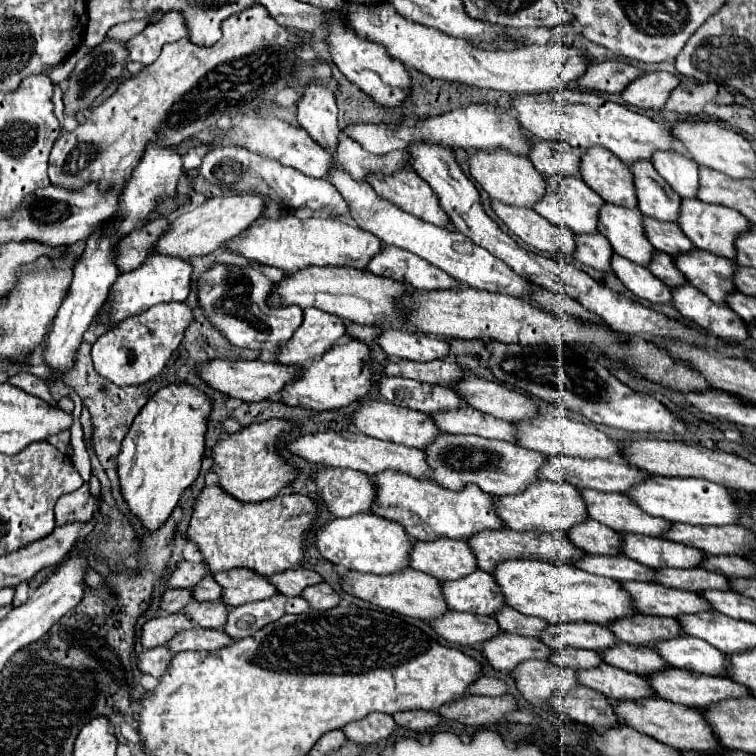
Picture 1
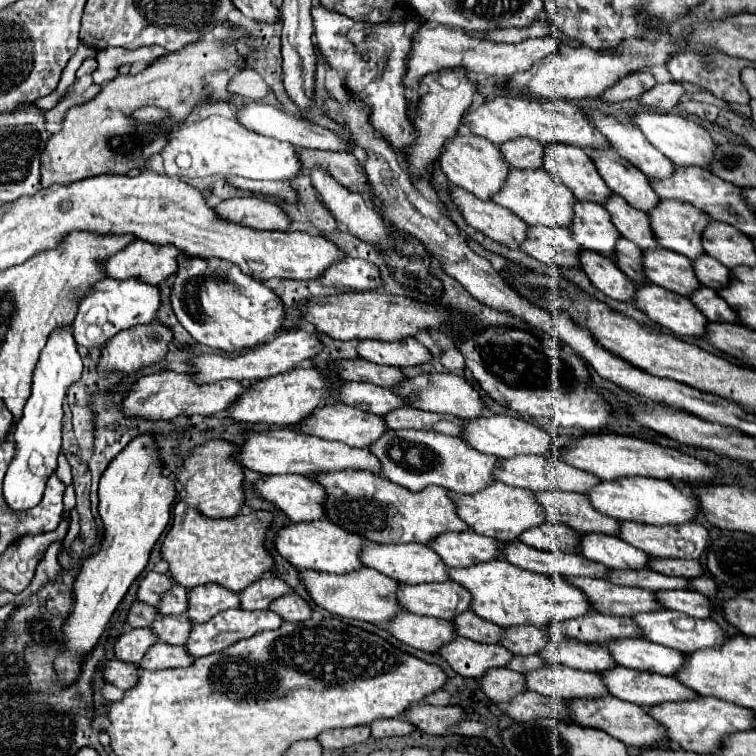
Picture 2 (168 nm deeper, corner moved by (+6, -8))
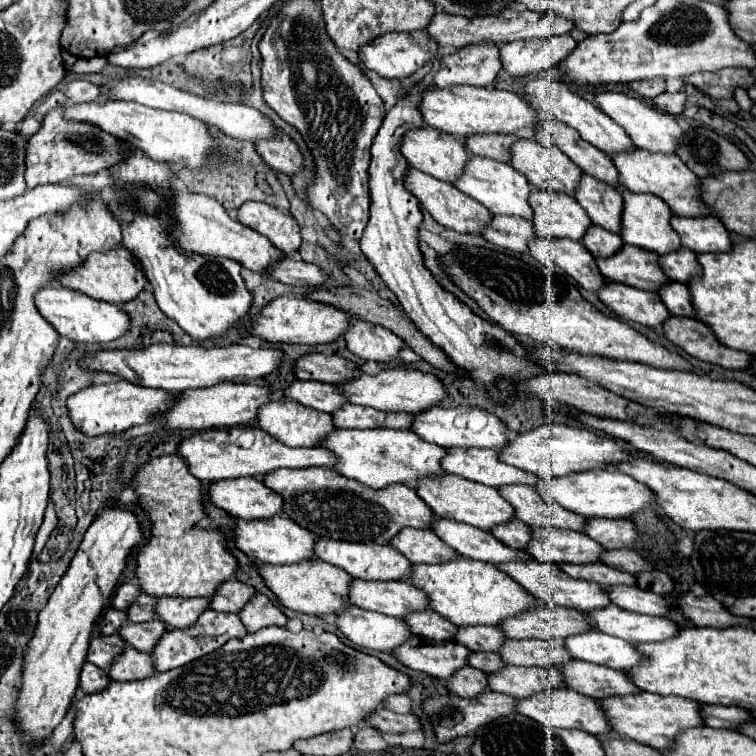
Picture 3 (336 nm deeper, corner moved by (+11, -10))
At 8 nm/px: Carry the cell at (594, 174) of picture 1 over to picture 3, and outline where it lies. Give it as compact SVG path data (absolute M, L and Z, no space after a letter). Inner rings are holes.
M520 139L512 147L512 167L520 171L536 189L572 195L582 169L558 147L544 147L536 139Z

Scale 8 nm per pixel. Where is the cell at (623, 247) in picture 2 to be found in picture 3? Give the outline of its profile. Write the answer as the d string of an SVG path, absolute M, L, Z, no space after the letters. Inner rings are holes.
M592 225L588 229L582 243L594 257L612 257L624 245L624 241L620 239L618 233L610 233L610 231L596 227L596 225Z

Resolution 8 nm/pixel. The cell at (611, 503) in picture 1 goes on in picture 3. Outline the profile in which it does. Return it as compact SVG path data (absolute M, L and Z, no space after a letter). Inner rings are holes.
M506 485L500 487L504 499L516 509L516 517L530 527L560 527L582 531L586 517L580 517L556 503L544 503L540 495L536 495L536 487L528 485Z

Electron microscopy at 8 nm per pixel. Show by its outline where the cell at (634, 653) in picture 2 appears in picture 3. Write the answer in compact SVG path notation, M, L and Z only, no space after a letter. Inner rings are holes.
M600 631L572 635L564 639L564 645L568 647L574 659L590 661L620 671L630 671L644 659L640 657L640 651L632 643L616 639L612 635L604 635Z

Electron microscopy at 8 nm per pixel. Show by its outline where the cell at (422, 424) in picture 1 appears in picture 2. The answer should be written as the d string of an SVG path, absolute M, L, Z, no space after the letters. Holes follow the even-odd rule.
M341 403L317 407L301 421L299 427L305 435L325 441L339 441L351 447L367 447L387 431L381 417L373 417L373 413L361 413L361 409Z

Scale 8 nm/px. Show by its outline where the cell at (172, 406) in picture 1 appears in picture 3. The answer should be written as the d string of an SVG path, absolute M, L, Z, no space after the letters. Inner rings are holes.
M106 499L88 527L68 571L50 595L48 605L40 611L36 633L24 653L24 685L18 697L16 719L26 733L26 743L46 739L64 719L80 683L78 675L86 663L90 635L110 605L110 597L126 569L132 549L142 541L144 531L138 517L130 509L116 505L116 501Z

